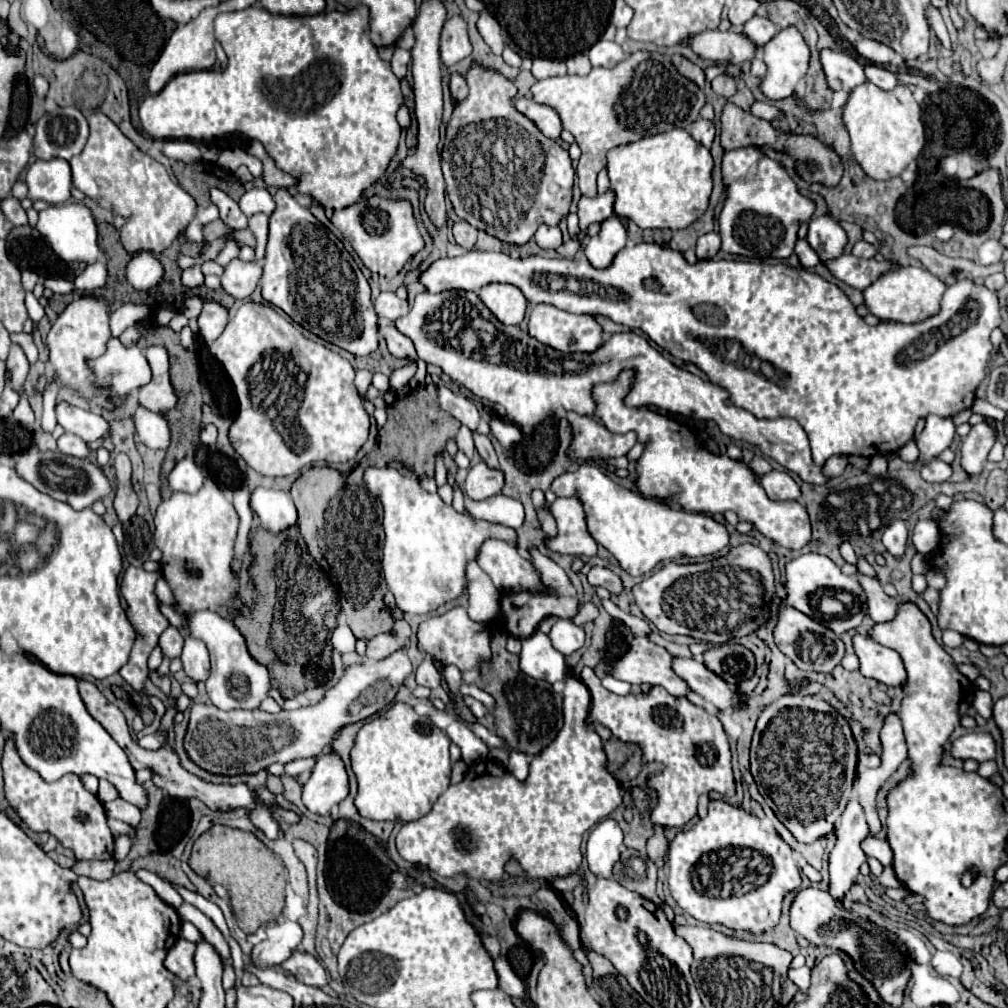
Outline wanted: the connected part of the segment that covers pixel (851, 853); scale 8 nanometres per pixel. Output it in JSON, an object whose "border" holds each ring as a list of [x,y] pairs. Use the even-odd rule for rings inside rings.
{"border":[[[857,799],[849,801],[847,809],[841,815],[839,825],[835,825],[837,845],[831,851],[829,859],[829,875],[831,887],[829,893],[835,899],[841,899],[849,891],[851,883],[859,875],[859,865],[865,863],[865,853],[861,849],[861,841],[869,837],[865,811]]]}

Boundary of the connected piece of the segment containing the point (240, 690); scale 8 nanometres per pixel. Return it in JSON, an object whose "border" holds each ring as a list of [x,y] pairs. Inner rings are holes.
{"border":[[[197,611],[189,619],[189,631],[193,637],[201,639],[211,657],[211,675],[207,679],[207,695],[211,703],[223,711],[229,709],[259,709],[261,703],[269,697],[271,679],[265,665],[255,661],[245,645],[241,631],[221,615],[213,611]]]}

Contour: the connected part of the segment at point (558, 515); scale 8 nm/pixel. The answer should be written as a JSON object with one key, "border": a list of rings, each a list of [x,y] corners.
{"border":[[[559,497],[551,505],[551,513],[557,521],[559,535],[555,539],[549,539],[547,545],[557,551],[571,557],[593,557],[597,553],[595,539],[587,533],[585,525],[585,513],[579,499],[567,499]]]}

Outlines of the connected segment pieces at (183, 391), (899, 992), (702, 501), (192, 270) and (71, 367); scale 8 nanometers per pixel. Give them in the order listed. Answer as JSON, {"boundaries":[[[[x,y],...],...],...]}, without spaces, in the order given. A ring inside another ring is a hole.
{"boundaries":[[[[165,327],[159,335],[149,335],[139,339],[139,345],[145,349],[149,345],[163,345],[167,347],[169,355],[171,355],[171,381],[175,387],[175,393],[179,395],[179,403],[175,411],[169,411],[165,415],[165,419],[171,425],[171,445],[167,451],[167,461],[165,461],[165,471],[169,471],[173,467],[173,463],[185,459],[185,457],[193,457],[195,449],[199,445],[199,431],[201,431],[201,407],[203,407],[203,399],[201,399],[201,379],[199,379],[199,367],[197,367],[197,357],[193,351],[183,349],[179,335]]],[[[803,889],[797,893],[791,905],[791,929],[803,935],[811,945],[843,951],[853,961],[855,969],[873,983],[883,1003],[891,1007],[903,1005],[903,993],[911,977],[913,953],[893,931],[881,929],[869,919],[849,913],[839,901],[821,889]]],[[[623,371],[615,383],[597,385],[593,389],[593,397],[597,401],[597,415],[603,419],[603,425],[609,431],[635,431],[637,439],[647,443],[637,463],[637,485],[645,497],[669,497],[683,509],[697,513],[723,513],[733,509],[741,521],[753,523],[759,533],[787,549],[801,549],[811,541],[809,515],[799,501],[771,501],[745,463],[737,463],[727,455],[713,455],[705,449],[703,441],[691,427],[679,425],[677,421],[653,411],[627,409],[623,405],[623,395],[627,393],[629,385],[631,371]]],[[[193,265],[189,269],[183,271],[183,285],[185,287],[201,287],[203,285],[203,273],[201,273],[201,265]]],[[[79,295],[63,309],[45,339],[49,347],[49,365],[55,369],[61,385],[71,385],[81,397],[93,397],[101,393],[101,389],[93,387],[93,373],[87,365],[87,359],[95,359],[105,353],[105,343],[111,337],[109,317],[109,305],[103,297]]]]}

